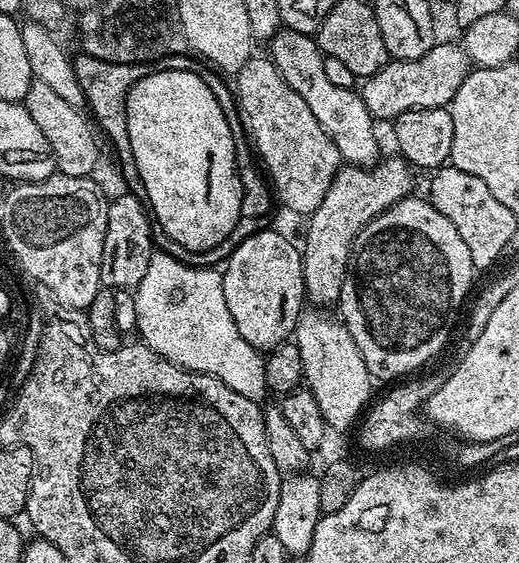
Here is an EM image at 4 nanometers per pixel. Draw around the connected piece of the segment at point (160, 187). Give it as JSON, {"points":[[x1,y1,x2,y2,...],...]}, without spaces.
{"points":[[154,69,151,73,143,74,142,79,138,84,130,90,130,96,126,99,126,116,128,117,128,141,132,141,132,153,136,157,136,169,140,173,140,181,144,181,144,189,146,190,145,202,148,204,149,210,152,212,153,218,162,226,162,231,171,239,174,243,179,243,182,247,187,247,190,251,210,251,213,247,218,247,230,234,234,231,234,226,240,223,242,219,242,183,238,179,238,166,236,165,236,153,234,152,234,146,232,145,232,132,228,129,228,121,224,117,224,109,220,109,219,103,216,101,216,97,212,94,212,89,208,89,205,78,201,74,197,75,194,71,158,71,162,69]]}

